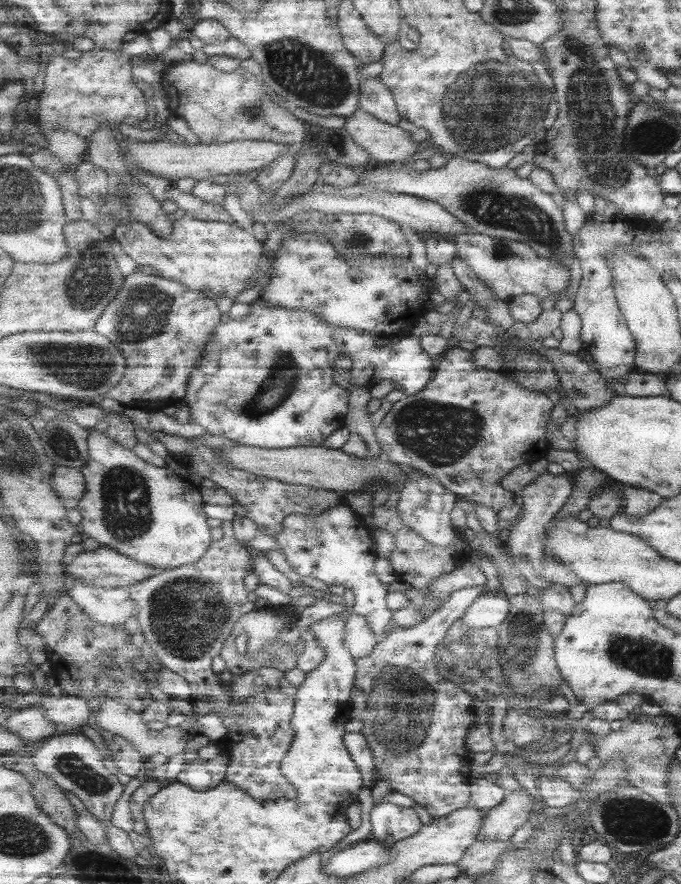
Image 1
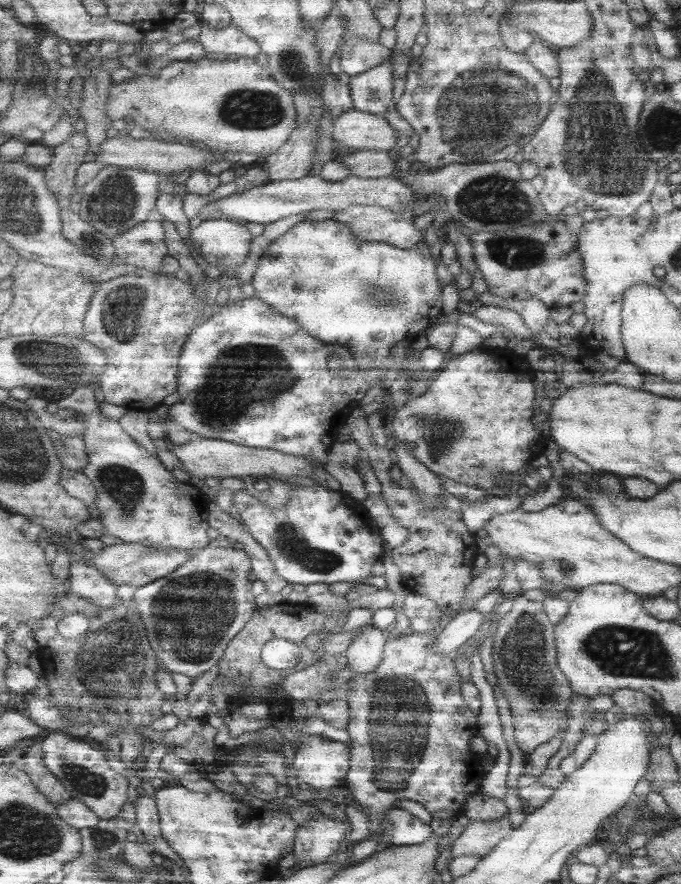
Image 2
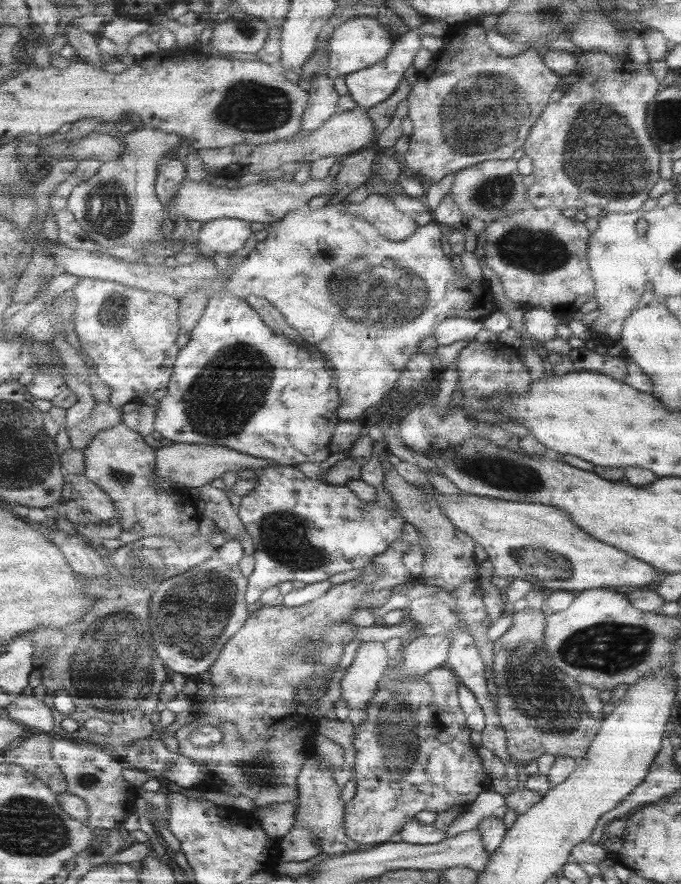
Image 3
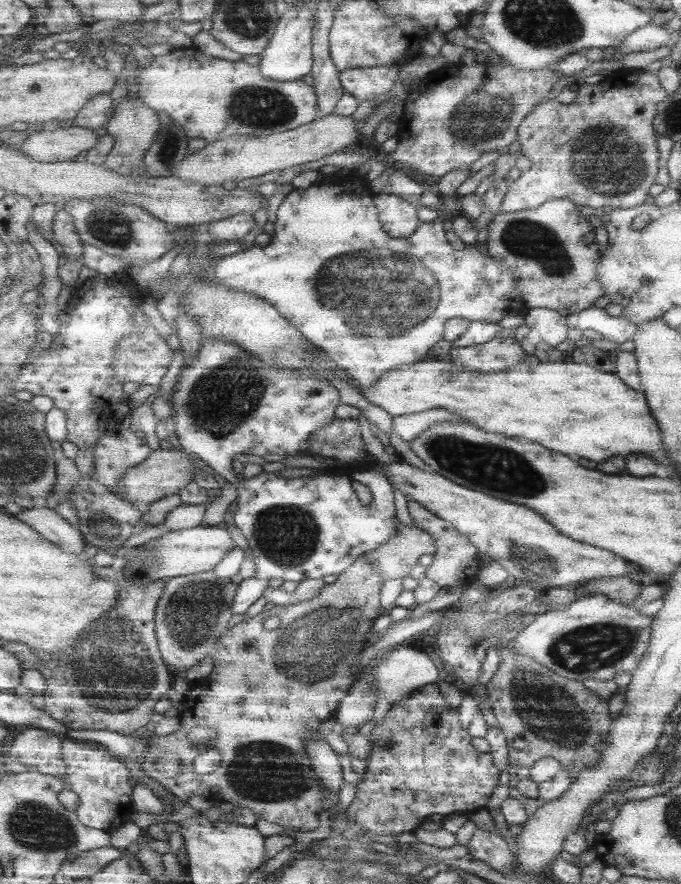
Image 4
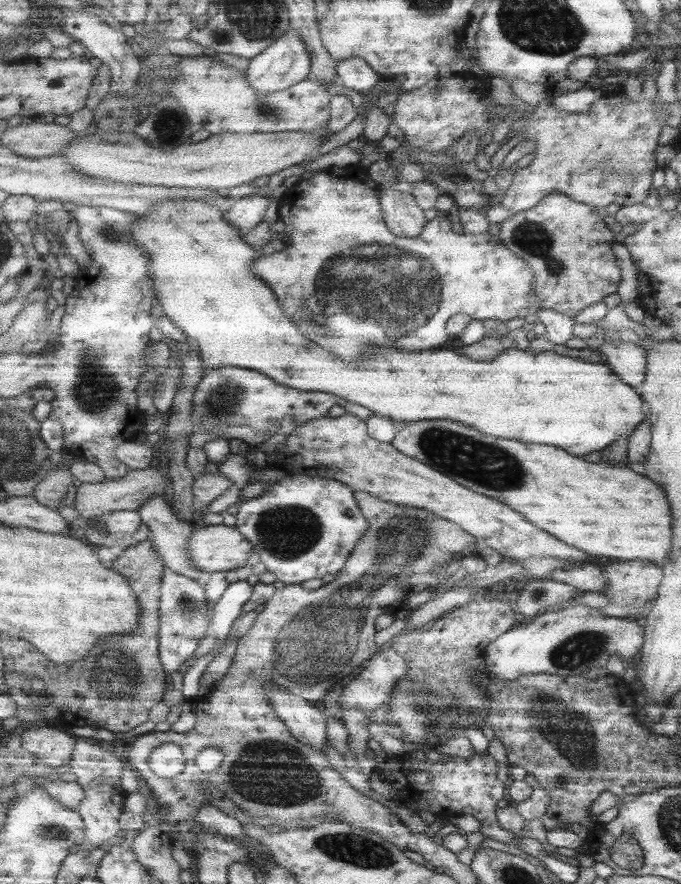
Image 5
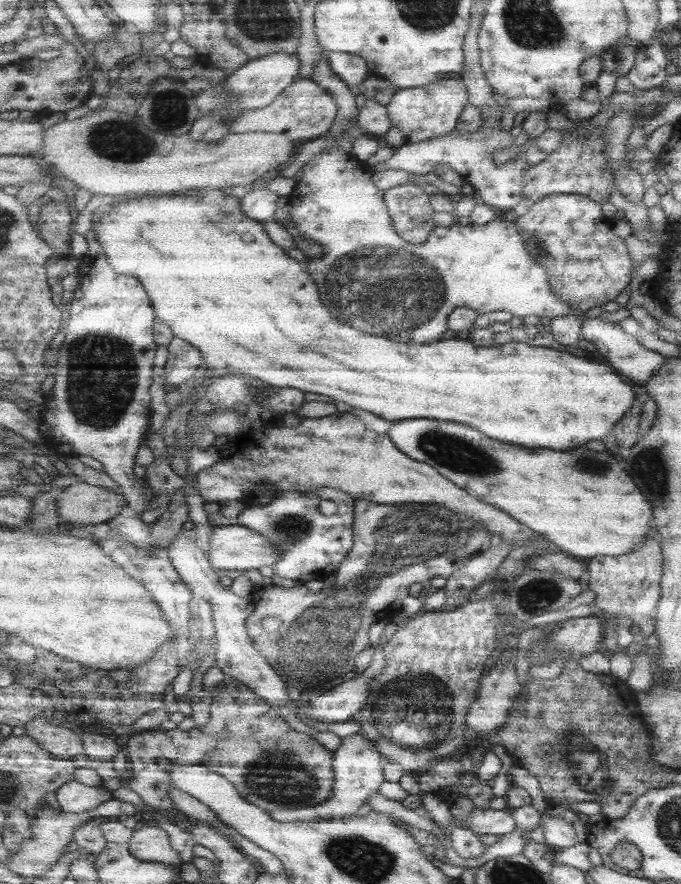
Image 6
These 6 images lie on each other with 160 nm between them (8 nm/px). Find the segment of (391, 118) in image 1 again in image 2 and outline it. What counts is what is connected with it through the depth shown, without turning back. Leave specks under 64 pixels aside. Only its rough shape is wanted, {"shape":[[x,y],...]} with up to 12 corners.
{"shape":[[392,56],[350,78],[355,108],[395,107]]}

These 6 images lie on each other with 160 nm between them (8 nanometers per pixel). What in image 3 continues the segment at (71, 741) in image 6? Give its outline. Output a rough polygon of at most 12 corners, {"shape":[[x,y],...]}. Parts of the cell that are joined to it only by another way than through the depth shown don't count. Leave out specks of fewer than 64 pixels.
{"shape":[[47,734],[31,735],[3,754],[40,777],[53,792],[68,791]]}

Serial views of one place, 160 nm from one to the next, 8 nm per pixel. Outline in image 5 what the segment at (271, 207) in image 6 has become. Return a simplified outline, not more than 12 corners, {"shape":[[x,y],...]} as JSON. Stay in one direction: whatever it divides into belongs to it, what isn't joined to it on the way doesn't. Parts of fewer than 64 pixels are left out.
{"shape":[[271,197],[231,198],[225,219],[248,233],[265,219]]}

